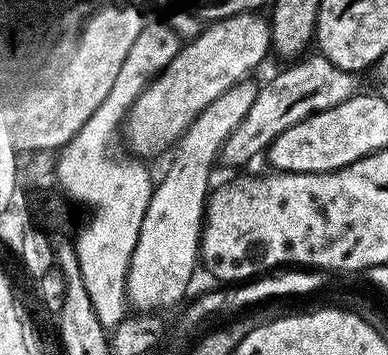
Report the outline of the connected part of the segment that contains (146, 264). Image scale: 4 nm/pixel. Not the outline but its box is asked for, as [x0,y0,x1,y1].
[127,82,257,312]

